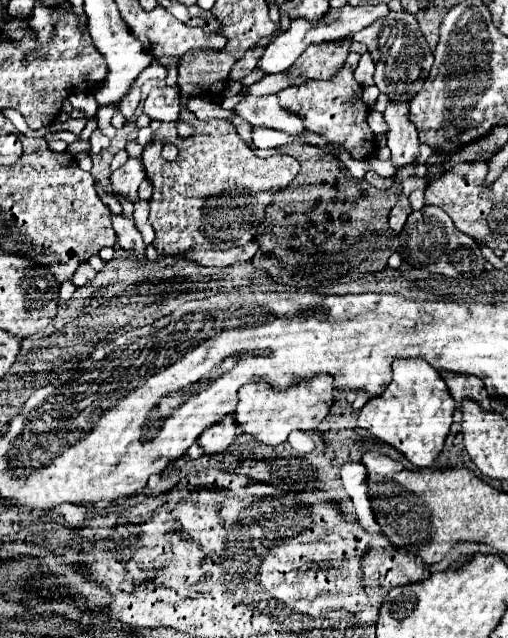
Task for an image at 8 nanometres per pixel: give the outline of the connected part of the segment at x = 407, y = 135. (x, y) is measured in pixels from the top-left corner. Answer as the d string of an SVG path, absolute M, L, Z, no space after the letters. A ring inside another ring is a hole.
M390 101L384 111L384 121L388 125L388 147L392 151L392 161L396 167L416 161L418 155L418 133L410 121L408 101Z

